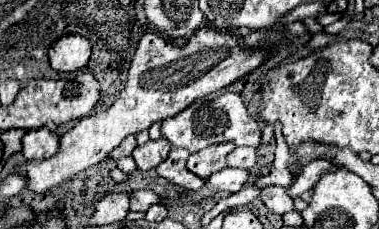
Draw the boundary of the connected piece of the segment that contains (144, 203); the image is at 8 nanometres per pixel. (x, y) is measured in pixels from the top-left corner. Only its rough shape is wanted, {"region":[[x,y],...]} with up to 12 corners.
{"region":[[151,189],[131,193],[131,209],[145,213],[163,199]]}

